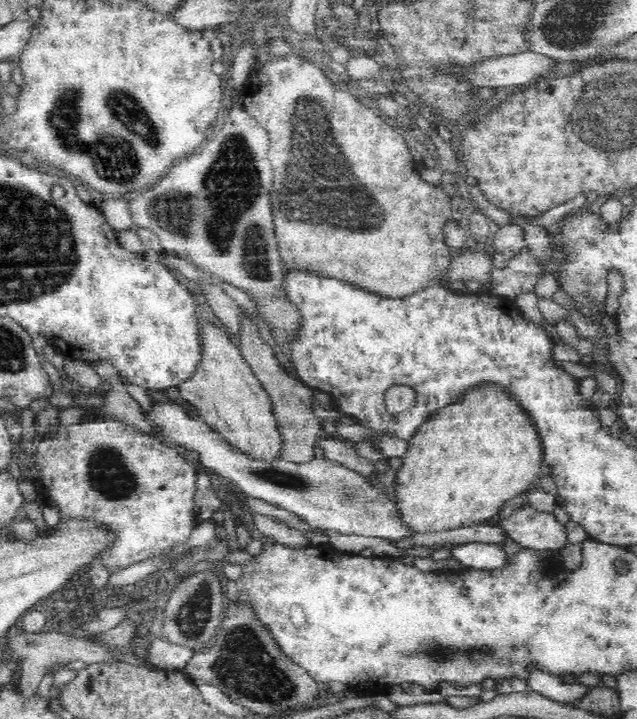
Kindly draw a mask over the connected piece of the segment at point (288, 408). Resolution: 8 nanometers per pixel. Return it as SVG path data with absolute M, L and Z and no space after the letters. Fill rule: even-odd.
M240 308L239 311L241 312L239 315L240 329L235 342L244 361L250 366L252 373L270 397L272 413L274 413L277 423L277 432L282 436L280 458L295 463L310 462L315 459L314 444L320 438L319 433L321 432L321 420L315 414L312 400L314 390L304 384L300 378L290 378L276 360L272 348L260 338L258 326L252 322L252 318L246 312L242 312Z

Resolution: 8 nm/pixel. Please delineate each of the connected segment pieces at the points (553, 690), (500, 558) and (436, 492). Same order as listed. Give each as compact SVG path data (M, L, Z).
M528 664L527 689L540 693L542 696L556 702L566 703L580 700L588 687L579 684L566 684L561 676L547 670L540 670L535 664Z
M483 542L458 543L450 553L466 568L477 570L502 570L509 565L510 556L496 544Z
M482 384L478 388L468 390L458 402L438 410L432 418L428 418L418 428L417 434L409 441L407 451L402 459L403 465L392 475L392 479L396 483L395 497L397 498L396 503L399 508L399 515L416 533L440 532L440 530L452 530L452 528L460 528L462 526L494 522L505 502L517 496L524 496L524 492L528 490L532 480L536 480L536 476L542 474L540 468L542 468L542 461L544 461L544 449L542 439L540 439L540 431L536 429L536 425L534 425L531 416L525 411L525 408L518 404L516 400L512 400L512 396L508 392L504 392L500 386Z

